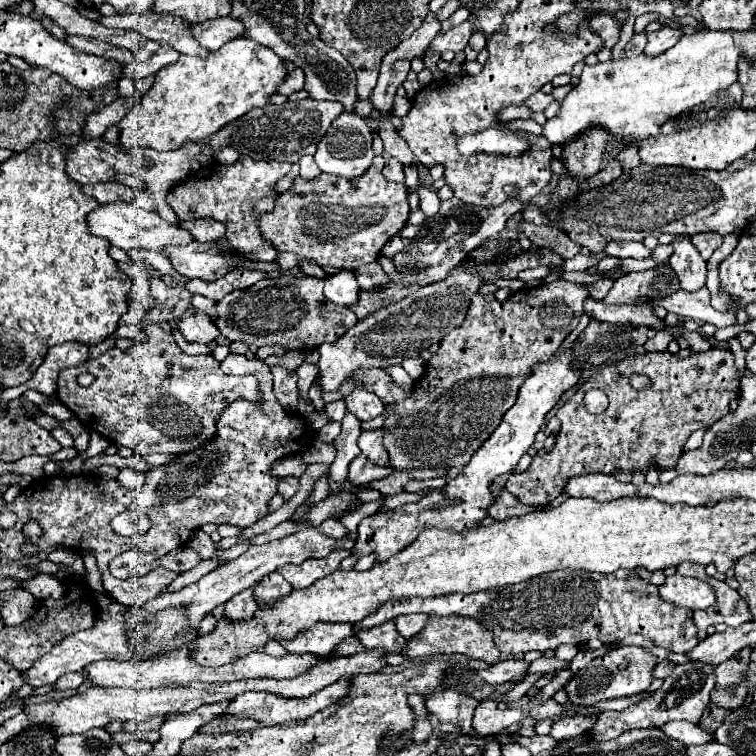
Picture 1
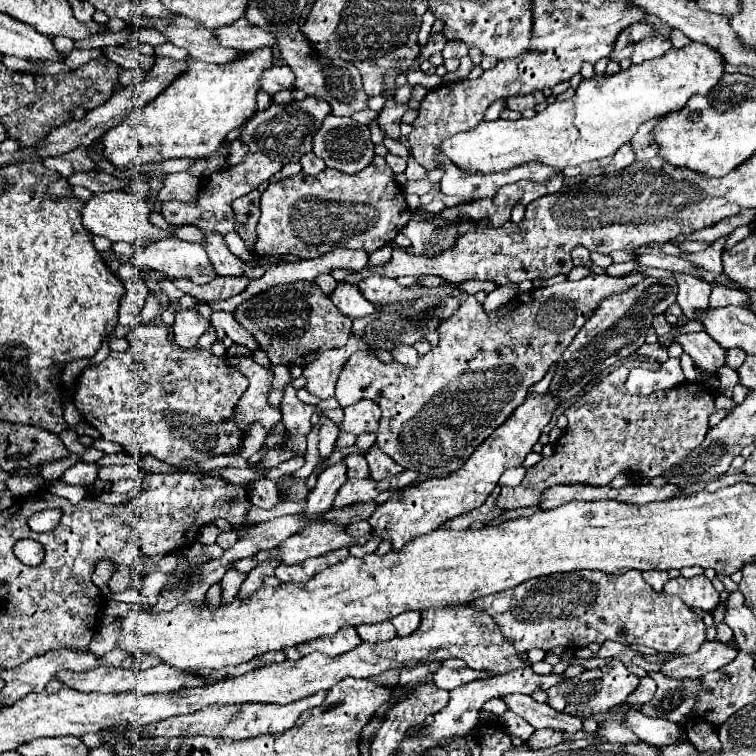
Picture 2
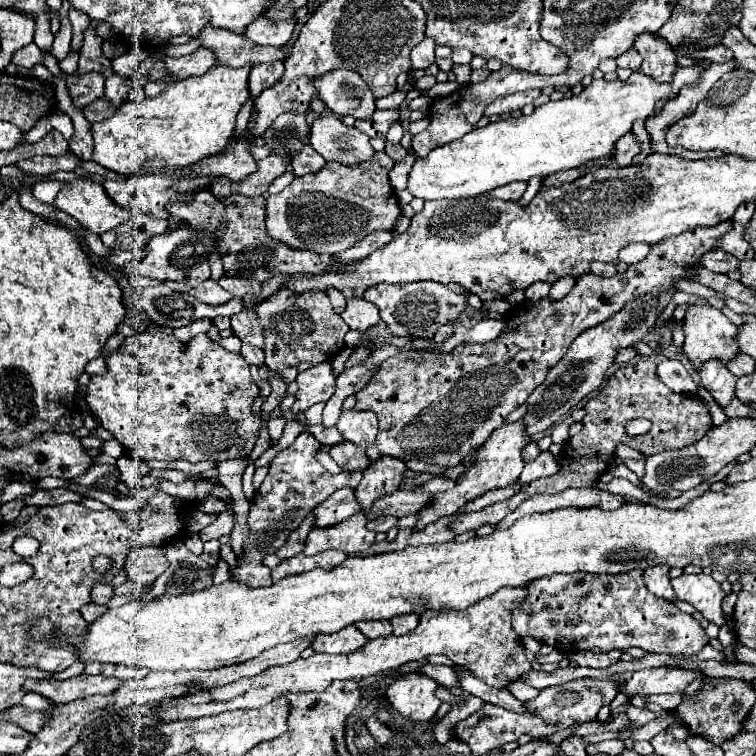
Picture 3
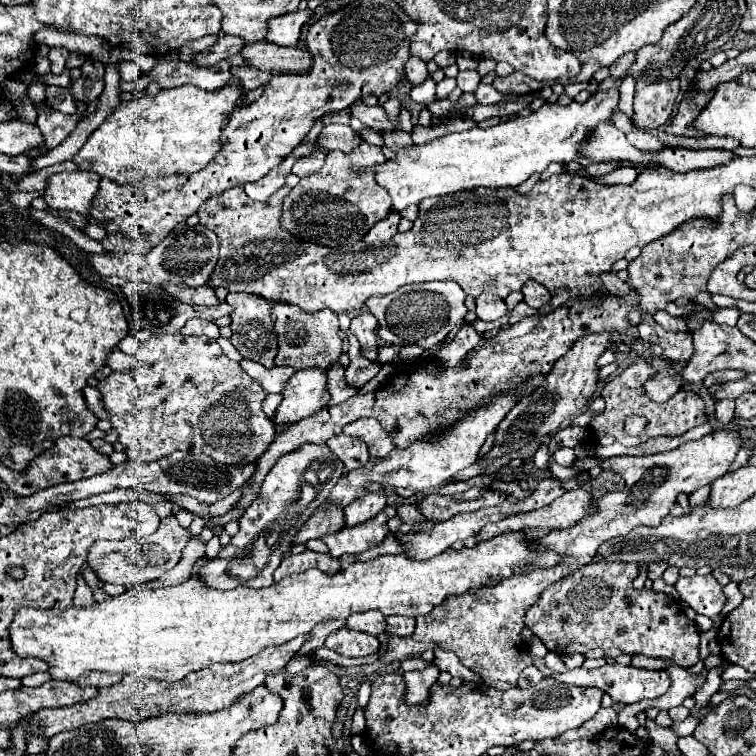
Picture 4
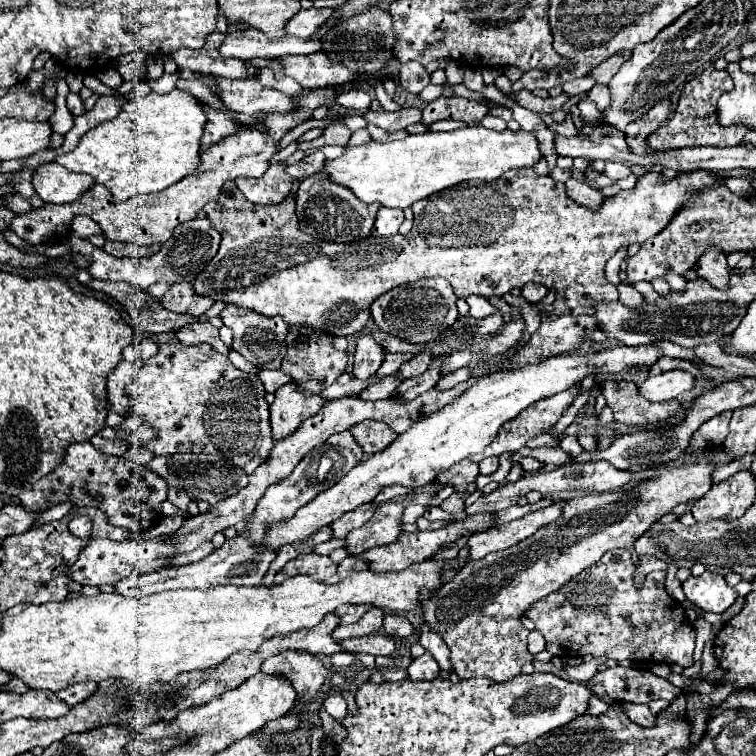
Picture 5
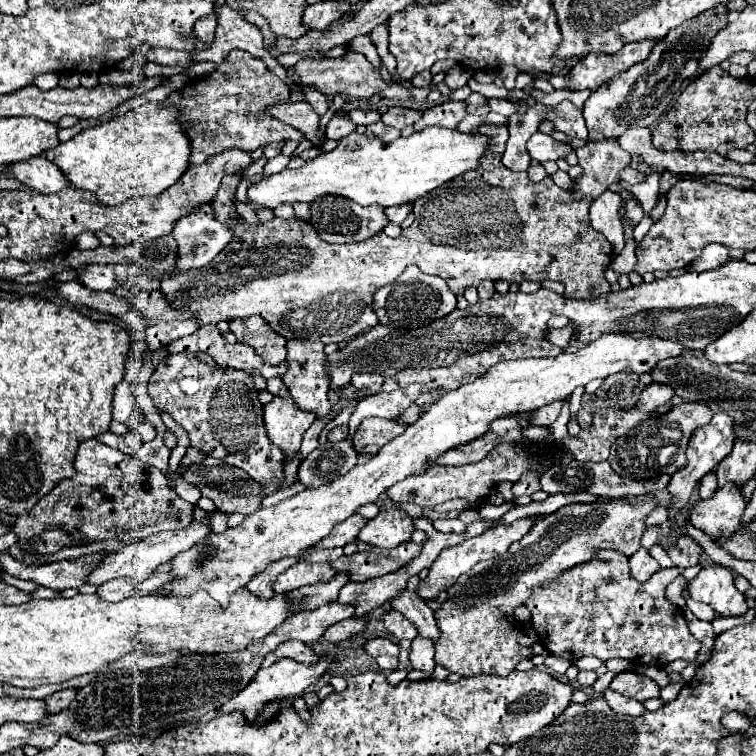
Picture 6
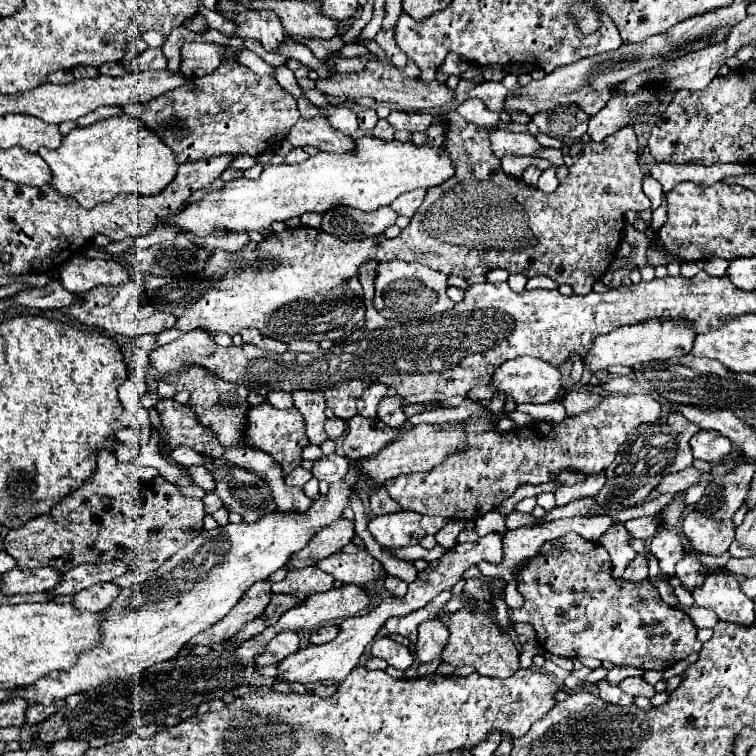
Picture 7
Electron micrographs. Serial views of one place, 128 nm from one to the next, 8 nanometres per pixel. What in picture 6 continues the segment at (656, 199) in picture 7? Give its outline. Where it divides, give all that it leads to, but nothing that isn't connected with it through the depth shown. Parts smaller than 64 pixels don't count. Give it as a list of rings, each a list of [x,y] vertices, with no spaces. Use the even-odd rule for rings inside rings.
[[[628,167],[628,168],[625,168],[624,170],[622,170],[620,172],[620,176],[621,176],[622,180],[627,182],[629,185],[634,185],[634,184],[640,183],[646,177],[645,174],[643,174],[631,167]]]

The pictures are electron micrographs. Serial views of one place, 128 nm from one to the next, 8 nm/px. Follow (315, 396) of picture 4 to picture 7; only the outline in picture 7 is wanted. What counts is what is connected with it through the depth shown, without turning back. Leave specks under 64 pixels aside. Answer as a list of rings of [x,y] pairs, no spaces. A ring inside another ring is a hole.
[[[262,402],[248,410],[246,422],[248,424],[244,426],[244,440],[248,442],[248,446],[270,454],[282,466],[284,474],[290,474],[296,466],[300,466],[302,450],[308,446],[308,438],[304,436],[304,420],[300,420],[300,412],[296,412],[296,408],[276,410],[272,404]]]

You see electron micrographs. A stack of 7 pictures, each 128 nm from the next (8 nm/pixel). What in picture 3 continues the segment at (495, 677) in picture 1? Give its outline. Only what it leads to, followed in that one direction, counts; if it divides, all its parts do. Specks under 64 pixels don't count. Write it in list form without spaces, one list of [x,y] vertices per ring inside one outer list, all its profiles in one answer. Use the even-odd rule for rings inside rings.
[[[424,664],[424,666],[420,666],[420,672],[428,674],[428,676],[434,676],[434,678],[438,680],[438,684],[442,684],[442,686],[446,686],[446,688],[458,686],[458,682],[456,682],[456,674],[454,674],[454,668],[452,668],[452,666]]]

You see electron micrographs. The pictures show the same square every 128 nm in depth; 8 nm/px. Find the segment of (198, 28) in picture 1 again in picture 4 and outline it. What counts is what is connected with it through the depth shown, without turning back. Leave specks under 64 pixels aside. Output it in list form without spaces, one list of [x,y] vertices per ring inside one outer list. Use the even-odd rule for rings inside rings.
[[[296,10],[290,14],[284,14],[280,18],[272,18],[268,22],[268,42],[274,42],[278,46],[296,46],[300,40],[302,26],[310,20],[314,10]]]

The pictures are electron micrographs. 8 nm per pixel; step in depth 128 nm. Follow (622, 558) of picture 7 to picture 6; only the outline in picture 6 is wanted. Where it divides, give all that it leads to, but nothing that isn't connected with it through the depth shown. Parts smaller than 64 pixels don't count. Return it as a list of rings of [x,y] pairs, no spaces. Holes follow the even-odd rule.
[[[638,498],[604,504],[568,504],[556,514],[536,522],[504,556],[472,566],[472,570],[462,574],[448,590],[448,600],[442,602],[442,608],[434,612],[440,630],[436,662],[460,676],[508,676],[520,660],[532,658],[532,652],[516,642],[524,628],[512,610],[528,600],[536,584],[544,584],[544,580],[552,580],[552,576],[560,576],[560,572],[584,564],[584,560],[590,560],[598,550],[616,550],[630,558],[640,548],[640,538],[646,532],[644,518],[654,506],[654,500],[644,502]]]

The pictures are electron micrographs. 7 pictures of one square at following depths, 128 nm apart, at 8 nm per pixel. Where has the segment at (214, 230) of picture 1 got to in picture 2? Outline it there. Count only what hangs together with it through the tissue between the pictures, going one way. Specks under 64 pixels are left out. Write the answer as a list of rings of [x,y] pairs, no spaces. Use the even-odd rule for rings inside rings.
[[[206,236],[204,250],[210,256],[210,262],[214,264],[214,270],[218,276],[248,276],[250,280],[256,280],[264,274],[264,268],[252,268],[240,258],[236,258],[224,244],[222,236]]]

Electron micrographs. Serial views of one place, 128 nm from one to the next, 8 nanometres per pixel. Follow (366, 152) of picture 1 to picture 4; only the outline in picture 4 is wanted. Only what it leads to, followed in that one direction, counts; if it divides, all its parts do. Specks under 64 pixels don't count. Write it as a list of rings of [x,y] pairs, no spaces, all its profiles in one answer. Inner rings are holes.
[[[328,124],[322,128],[318,136],[318,146],[324,150],[342,150],[352,152],[362,142],[358,132],[354,132],[350,126],[344,124]]]

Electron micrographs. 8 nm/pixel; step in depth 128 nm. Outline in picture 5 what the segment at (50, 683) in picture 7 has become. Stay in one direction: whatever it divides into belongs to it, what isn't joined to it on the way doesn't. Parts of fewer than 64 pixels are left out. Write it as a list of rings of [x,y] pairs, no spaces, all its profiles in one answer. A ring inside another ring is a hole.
[[[652,344],[632,346],[632,348],[610,346],[610,348],[596,350],[592,354],[572,354],[572,352],[558,354],[538,364],[526,364],[526,366],[490,372],[484,378],[480,378],[472,388],[468,388],[464,394],[460,394],[456,400],[452,400],[438,412],[432,412],[428,418],[410,426],[382,452],[372,454],[366,462],[358,462],[332,488],[322,490],[314,500],[298,508],[292,518],[270,524],[260,544],[270,550],[280,550],[286,544],[306,540],[308,536],[312,536],[312,532],[330,526],[342,514],[358,508],[360,504],[372,502],[386,486],[400,484],[406,488],[420,488],[432,484],[440,468],[450,468],[452,464],[468,458],[470,454],[484,452],[484,448],[496,438],[500,426],[516,418],[530,404],[580,384],[588,374],[618,374],[622,372],[622,368],[650,368],[652,364],[656,364],[660,356],[662,352]]]

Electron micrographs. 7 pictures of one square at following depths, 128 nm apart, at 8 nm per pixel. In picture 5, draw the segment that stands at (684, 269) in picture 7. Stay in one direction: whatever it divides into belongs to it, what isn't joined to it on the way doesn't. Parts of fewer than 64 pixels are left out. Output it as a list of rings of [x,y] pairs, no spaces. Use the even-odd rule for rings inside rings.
[[[710,246],[702,256],[700,262],[696,264],[696,274],[702,276],[704,280],[708,280],[710,284],[716,284],[718,288],[726,288],[724,284],[728,282],[728,274],[730,274],[730,266],[726,262],[726,256],[722,252],[722,248],[718,246]]]

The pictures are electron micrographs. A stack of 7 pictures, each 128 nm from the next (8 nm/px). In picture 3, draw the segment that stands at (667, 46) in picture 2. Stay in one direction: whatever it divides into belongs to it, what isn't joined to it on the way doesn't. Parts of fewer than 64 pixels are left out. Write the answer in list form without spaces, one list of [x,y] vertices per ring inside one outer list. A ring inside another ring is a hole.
[[[628,50],[628,52],[624,52],[624,56],[618,56],[616,58],[616,64],[618,64],[618,68],[630,68],[630,70],[636,70],[638,66],[640,66],[640,62],[642,62],[642,56],[640,56],[640,52],[638,50]]]

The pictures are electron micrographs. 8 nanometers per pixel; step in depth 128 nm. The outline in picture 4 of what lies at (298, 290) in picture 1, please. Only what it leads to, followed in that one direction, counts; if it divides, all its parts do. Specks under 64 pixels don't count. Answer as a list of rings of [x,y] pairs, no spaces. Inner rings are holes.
[[[272,304],[272,322],[278,334],[278,354],[276,354],[278,366],[292,366],[294,370],[306,368],[330,370],[342,356],[338,318],[328,310],[314,312],[312,316],[308,316],[306,312],[300,312],[300,308],[296,308],[294,304]]]

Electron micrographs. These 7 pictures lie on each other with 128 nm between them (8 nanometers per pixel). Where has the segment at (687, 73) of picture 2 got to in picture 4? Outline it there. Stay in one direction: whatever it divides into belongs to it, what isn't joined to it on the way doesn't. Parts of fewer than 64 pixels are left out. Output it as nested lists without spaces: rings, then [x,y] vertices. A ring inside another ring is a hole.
[[[604,90],[604,92],[596,92],[590,96],[588,102],[578,104],[572,102],[568,106],[560,106],[560,104],[544,104],[538,112],[530,114],[530,116],[522,116],[522,118],[514,118],[508,122],[500,122],[498,126],[492,128],[472,128],[466,132],[456,132],[456,134],[446,134],[442,138],[436,138],[428,144],[412,144],[408,148],[400,148],[394,158],[376,164],[372,168],[374,172],[374,180],[378,186],[386,188],[388,194],[392,196],[392,206],[396,210],[406,208],[408,204],[418,204],[420,200],[428,198],[428,196],[444,196],[444,194],[454,194],[454,192],[462,192],[462,190],[472,190],[472,188],[516,188],[520,186],[526,178],[530,178],[532,174],[540,174],[550,162],[560,162],[560,164],[568,164],[572,160],[578,158],[578,146],[584,144],[584,140],[588,140],[588,132],[600,122],[600,120],[608,120],[610,112],[614,112],[618,108],[618,100],[620,94],[618,90]]]

